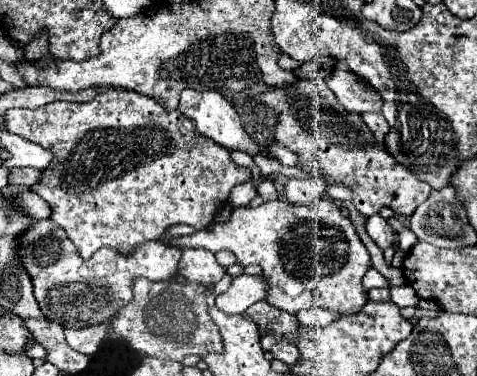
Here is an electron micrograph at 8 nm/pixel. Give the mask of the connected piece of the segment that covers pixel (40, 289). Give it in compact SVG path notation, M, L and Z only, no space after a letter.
M44 219L32 223L18 237L18 257L32 279L34 297L42 313L62 327L78 329L114 317L116 309L124 307L132 299L130 285L134 277L146 277L150 281L170 279L178 269L180 249L160 241L148 241L136 247L130 255L122 255L116 249L100 249L92 259L84 261L66 233L58 225L52 225L50 219Z

